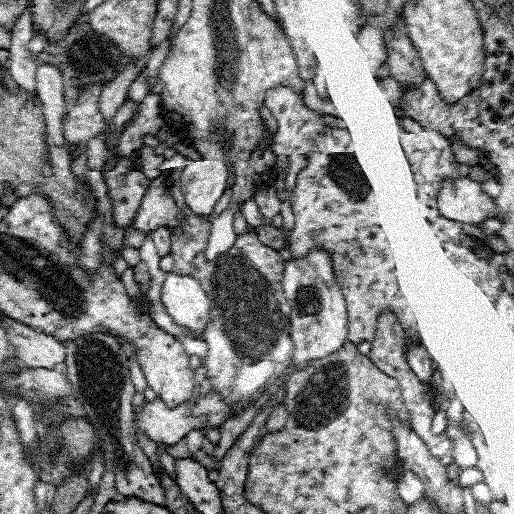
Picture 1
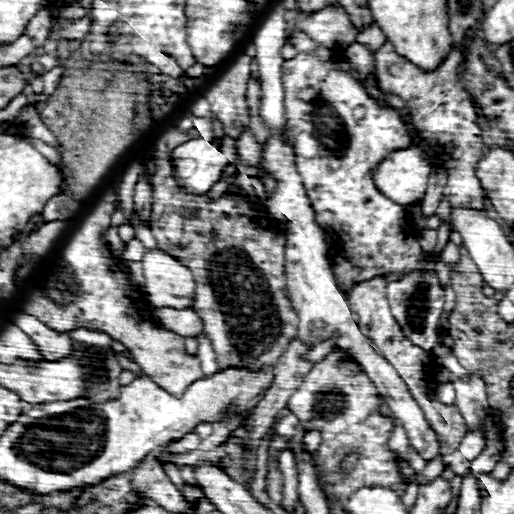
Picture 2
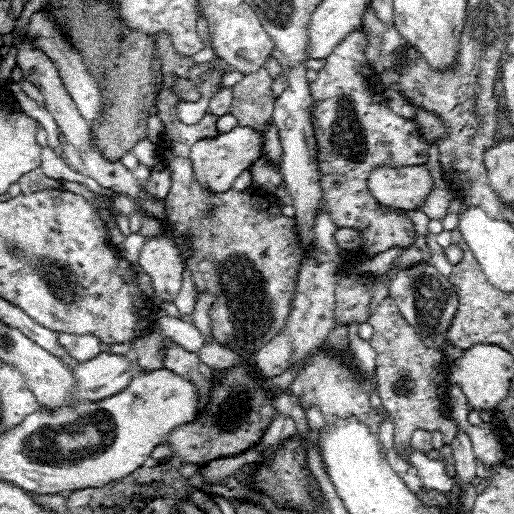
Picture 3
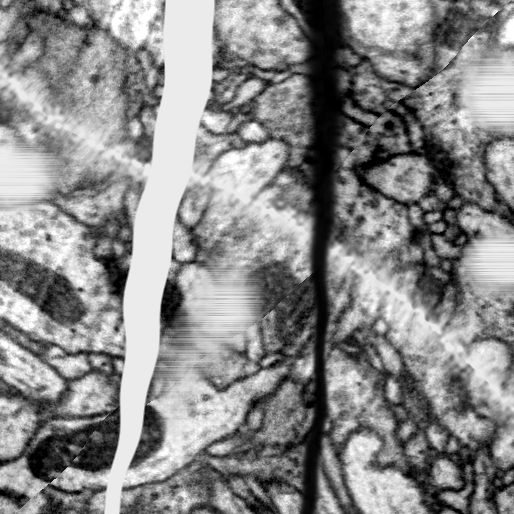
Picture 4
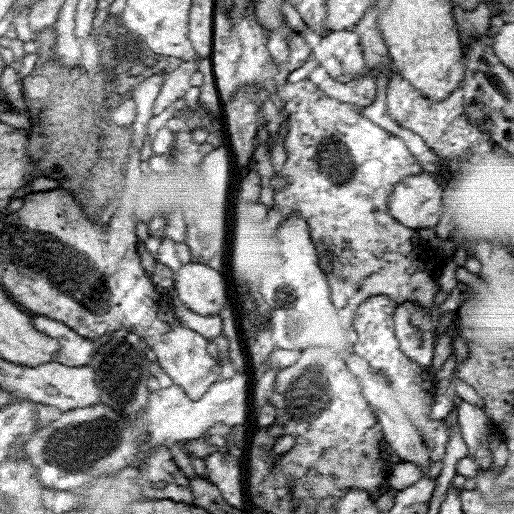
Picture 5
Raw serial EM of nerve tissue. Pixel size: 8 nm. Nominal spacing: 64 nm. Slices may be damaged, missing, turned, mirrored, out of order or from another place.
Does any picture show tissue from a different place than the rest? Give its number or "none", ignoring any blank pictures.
none

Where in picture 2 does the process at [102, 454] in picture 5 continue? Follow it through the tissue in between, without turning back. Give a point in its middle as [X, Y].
[64, 447]

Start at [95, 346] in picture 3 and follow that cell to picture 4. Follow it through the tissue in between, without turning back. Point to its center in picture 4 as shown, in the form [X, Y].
[70, 366]

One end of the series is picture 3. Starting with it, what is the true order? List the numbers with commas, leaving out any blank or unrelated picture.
3, 4, 2, 5, 1

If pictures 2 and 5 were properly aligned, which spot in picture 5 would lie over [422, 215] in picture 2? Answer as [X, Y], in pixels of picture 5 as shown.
[431, 234]

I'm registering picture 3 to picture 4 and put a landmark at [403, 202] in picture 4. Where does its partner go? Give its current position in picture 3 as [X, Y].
[413, 215]

